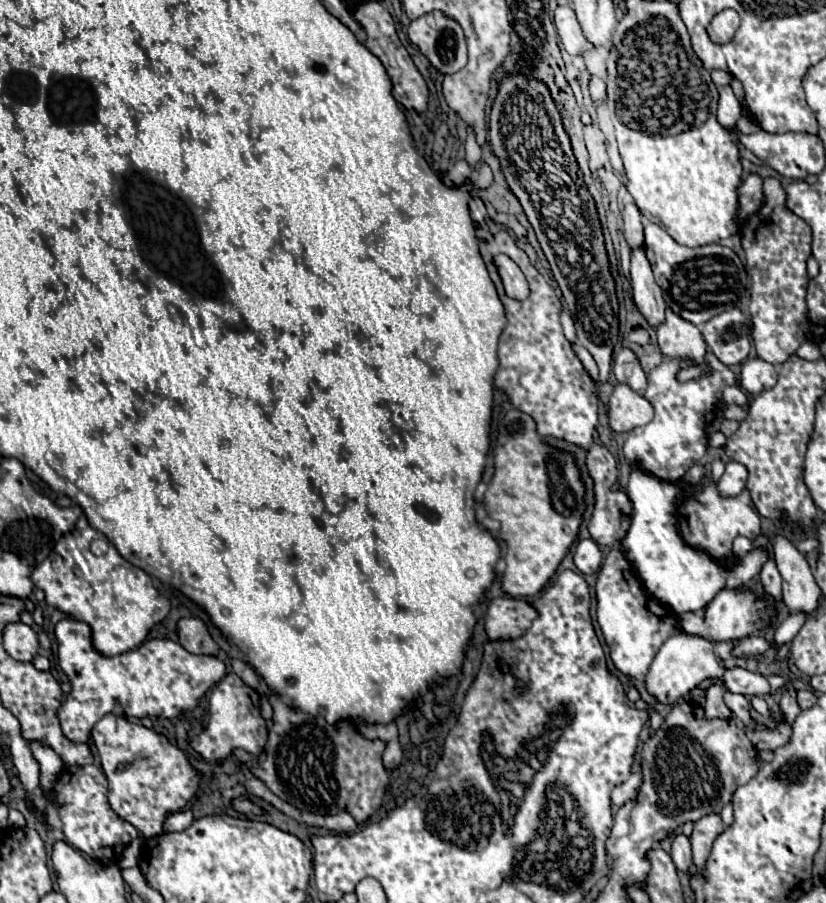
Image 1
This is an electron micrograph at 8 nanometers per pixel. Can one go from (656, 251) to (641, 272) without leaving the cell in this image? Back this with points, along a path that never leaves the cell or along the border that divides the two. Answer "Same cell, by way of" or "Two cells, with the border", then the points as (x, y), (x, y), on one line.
Two cells, with the border (643, 249), (646, 253), (647, 259), (650, 261), (656, 284), (661, 288), (661, 293), (663, 294), (667, 309)

